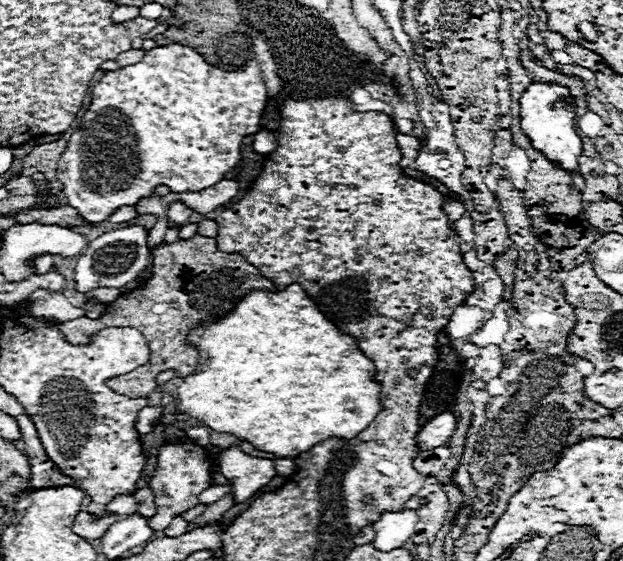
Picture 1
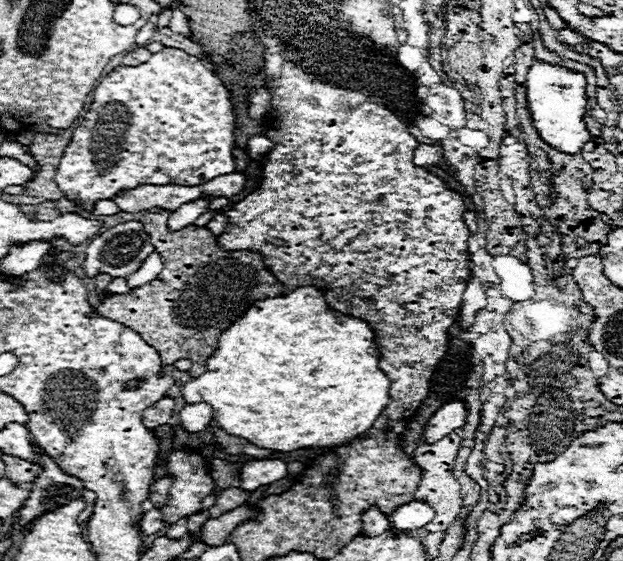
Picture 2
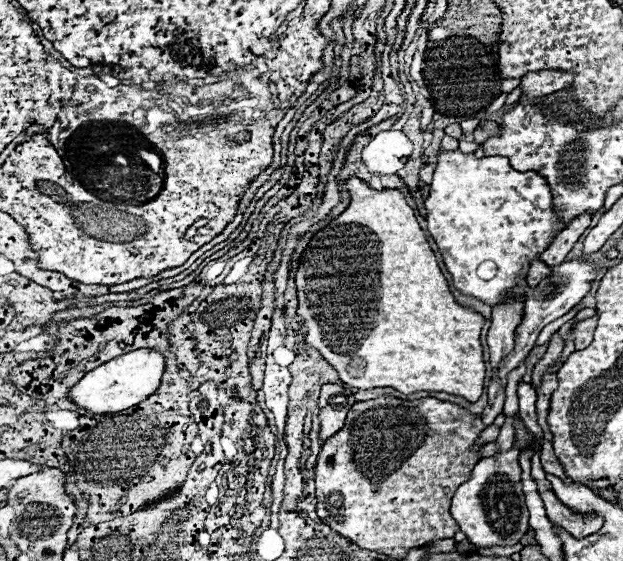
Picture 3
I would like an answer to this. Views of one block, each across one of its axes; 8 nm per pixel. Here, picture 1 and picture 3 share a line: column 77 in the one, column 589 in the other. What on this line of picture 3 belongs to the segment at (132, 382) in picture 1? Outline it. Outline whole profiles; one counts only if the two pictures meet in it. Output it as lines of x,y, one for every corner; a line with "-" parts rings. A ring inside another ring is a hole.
596,316
574,324
572,332
574,332
574,338
576,338
576,340
574,340
574,342
576,342
576,350
582,350
582,348
586,348
586,346
592,342
594,328
596,328

